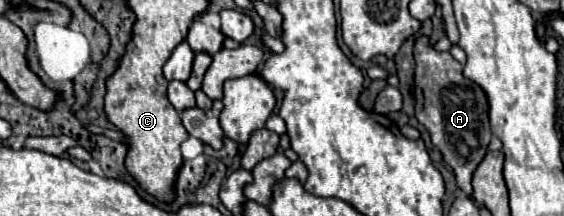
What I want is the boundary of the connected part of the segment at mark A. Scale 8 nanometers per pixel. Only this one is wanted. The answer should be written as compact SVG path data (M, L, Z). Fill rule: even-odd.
M420 37L414 45L416 75L414 75L414 99L416 99L416 119L428 129L432 145L438 147L446 163L456 173L456 183L468 195L472 193L472 173L482 161L486 147L490 143L488 107L482 89L470 83L462 75L462 65L450 53L438 53L428 43L428 37Z

